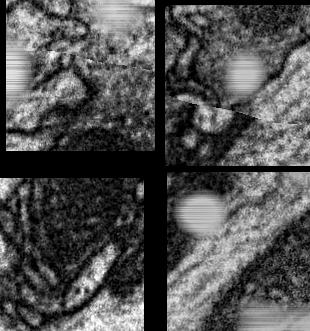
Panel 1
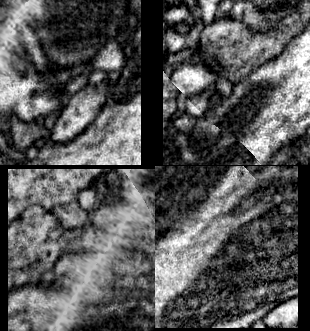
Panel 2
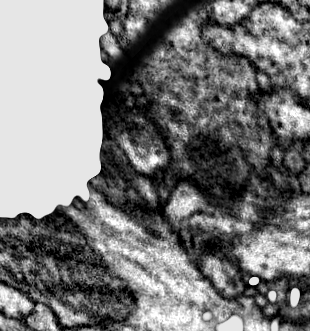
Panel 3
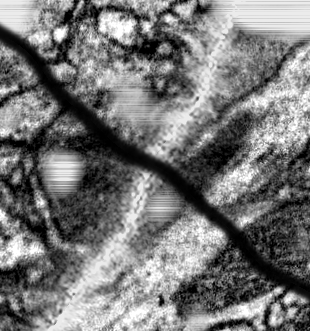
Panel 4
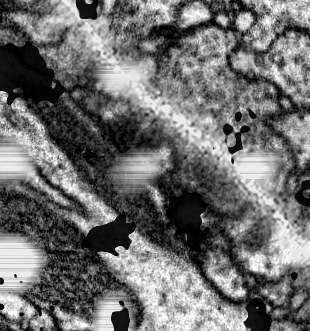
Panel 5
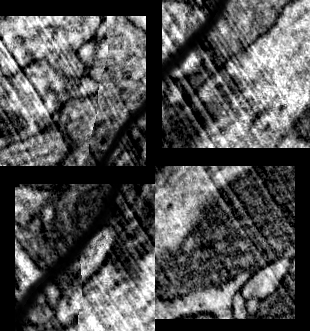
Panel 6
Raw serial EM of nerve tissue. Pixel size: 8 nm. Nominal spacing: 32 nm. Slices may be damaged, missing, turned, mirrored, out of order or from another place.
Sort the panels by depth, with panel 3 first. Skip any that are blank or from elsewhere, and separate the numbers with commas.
3, 5, 2, 4, 6, 1

